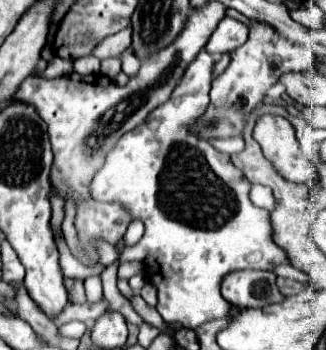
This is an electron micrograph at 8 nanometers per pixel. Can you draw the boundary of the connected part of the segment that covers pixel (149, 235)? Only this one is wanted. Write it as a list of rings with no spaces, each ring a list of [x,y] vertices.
[[[201,51],[201,55],[197,55],[197,59],[187,67],[171,99],[157,107],[145,123],[137,125],[115,143],[105,157],[105,165],[89,183],[91,197],[99,201],[119,201],[135,219],[145,223],[143,239],[133,247],[125,247],[119,263],[141,261],[145,265],[147,281],[153,283],[159,293],[157,311],[167,323],[179,323],[185,329],[197,329],[231,311],[231,303],[221,295],[221,281],[225,275],[243,269],[271,269],[287,261],[285,251],[271,239],[269,211],[255,207],[249,199],[251,183],[245,175],[241,175],[241,171],[231,163],[227,153],[217,151],[211,143],[201,141],[187,131],[189,123],[205,111],[205,105],[209,105],[213,65],[213,57],[207,51]]]

